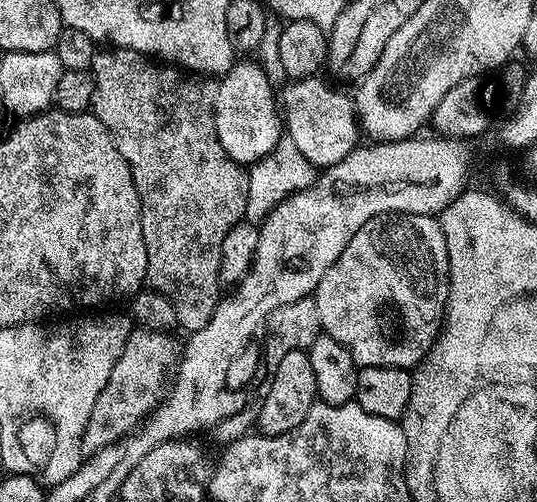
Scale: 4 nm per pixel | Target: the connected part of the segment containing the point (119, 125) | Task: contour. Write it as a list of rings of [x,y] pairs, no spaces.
[[[113,46],[103,48],[106,48],[103,52],[101,49],[95,51],[94,54],[94,67],[92,69],[94,103],[92,111],[96,118],[100,118],[100,122],[104,122],[104,126],[112,134],[112,138],[116,142],[116,150],[120,150],[120,154],[128,162],[128,166],[132,170],[132,178],[136,182],[136,190],[142,207],[144,246],[148,254],[145,283],[153,291],[164,294],[164,298],[168,298],[168,302],[172,302],[172,310],[176,310],[178,328],[181,331],[184,330],[183,333],[189,334],[208,326],[208,322],[218,305],[220,299],[220,285],[218,282],[220,278],[220,246],[224,246],[224,234],[228,234],[228,230],[232,230],[232,226],[236,226],[246,216],[248,172],[243,165],[237,164],[232,159],[228,154],[228,150],[224,150],[224,146],[220,146],[220,138],[216,134],[216,118],[214,117],[214,95],[218,92],[218,85],[213,79],[202,74],[191,74],[189,71],[177,66],[167,66],[165,63],[155,62],[145,52],[137,52],[131,48],[116,48]]]

